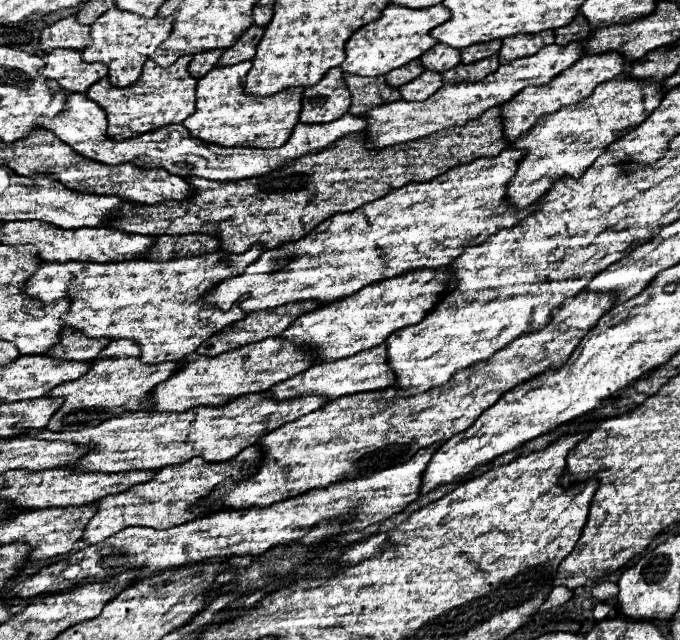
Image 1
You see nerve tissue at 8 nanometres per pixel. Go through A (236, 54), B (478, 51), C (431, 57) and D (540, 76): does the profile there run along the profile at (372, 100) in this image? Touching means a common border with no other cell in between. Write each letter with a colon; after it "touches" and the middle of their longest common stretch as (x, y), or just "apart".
A: apart
B: apart
C: apart
D: touches (382, 105)

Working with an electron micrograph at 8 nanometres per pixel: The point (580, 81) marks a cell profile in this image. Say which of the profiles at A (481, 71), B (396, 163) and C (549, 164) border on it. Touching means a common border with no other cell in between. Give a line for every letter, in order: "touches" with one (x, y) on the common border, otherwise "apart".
A: apart
B: touches (503, 125)
C: touches (569, 105)

